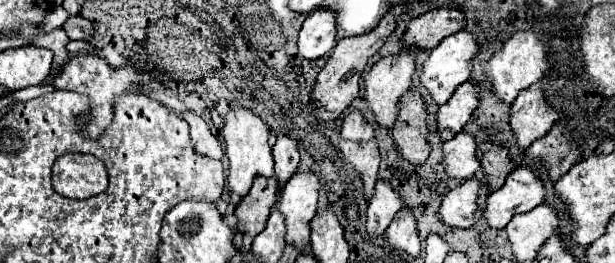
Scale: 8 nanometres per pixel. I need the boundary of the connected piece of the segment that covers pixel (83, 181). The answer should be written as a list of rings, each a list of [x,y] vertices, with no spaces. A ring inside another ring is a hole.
[[[66,153],[52,167],[52,187],[62,197],[88,199],[108,187],[108,173],[94,155]]]

